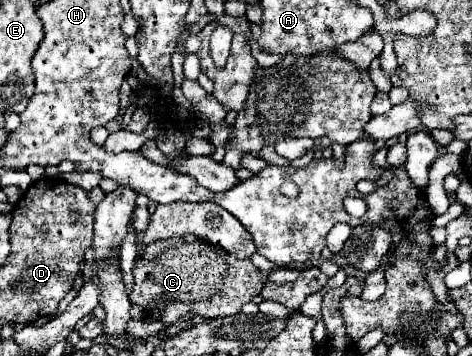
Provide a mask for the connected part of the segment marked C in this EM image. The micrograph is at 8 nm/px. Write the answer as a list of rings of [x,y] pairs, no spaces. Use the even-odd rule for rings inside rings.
[[[186,235],[182,239],[166,239],[144,247],[144,255],[135,262],[132,271],[136,285],[133,285],[130,299],[144,311],[168,305],[168,309],[162,311],[162,321],[166,325],[176,323],[180,315],[192,311],[204,319],[240,313],[240,307],[252,301],[268,281],[286,283],[294,281],[300,273],[296,269],[278,267],[268,279],[252,265],[250,259],[234,259],[230,253],[224,253],[216,245],[208,245],[194,235]],[[200,263],[208,263],[208,271],[200,271]]]

